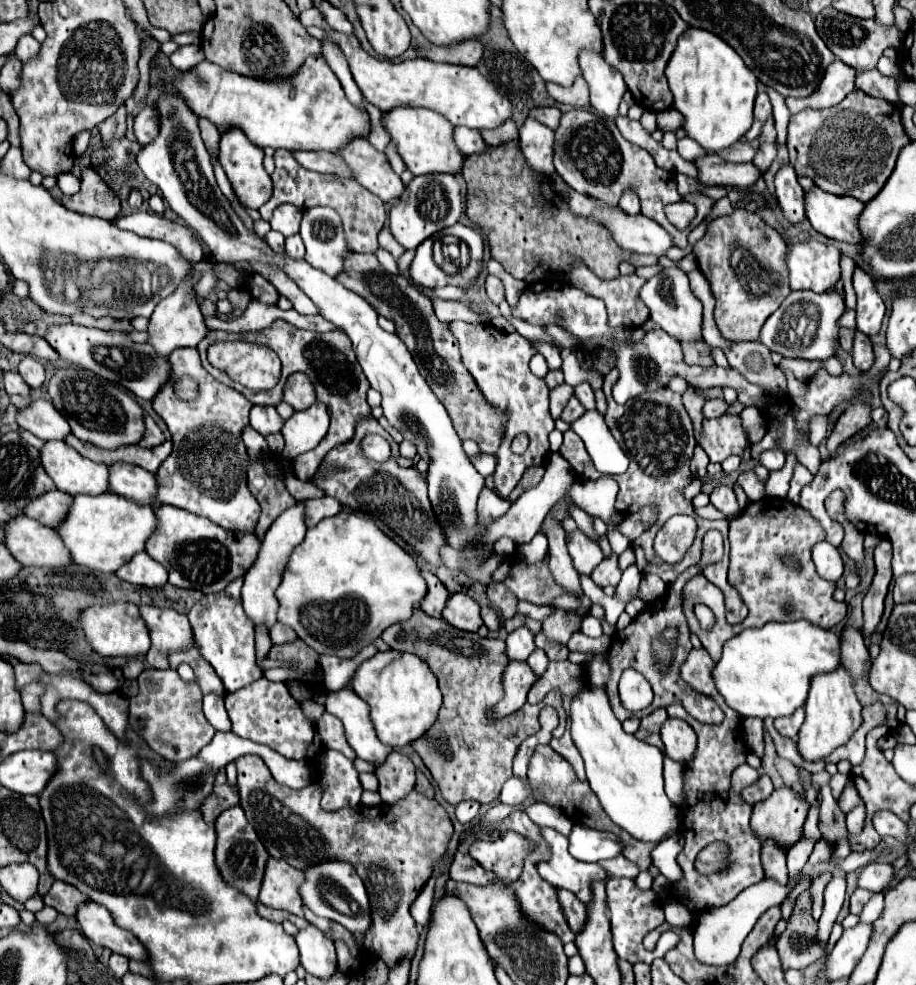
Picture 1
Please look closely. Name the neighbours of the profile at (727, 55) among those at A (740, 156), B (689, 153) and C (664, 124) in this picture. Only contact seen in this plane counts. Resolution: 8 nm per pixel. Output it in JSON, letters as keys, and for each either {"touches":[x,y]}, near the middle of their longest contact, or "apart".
{"A":{"touches":[729,146]},"B":{"touches":[697,143]},"C":{"touches":[681,113]}}

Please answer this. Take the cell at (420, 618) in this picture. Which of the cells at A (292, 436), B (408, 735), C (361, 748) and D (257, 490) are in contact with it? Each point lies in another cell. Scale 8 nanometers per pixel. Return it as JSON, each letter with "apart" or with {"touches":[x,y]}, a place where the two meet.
{"A":"apart","B":{"touches":[437,683]},"C":"apart","D":"apart"}

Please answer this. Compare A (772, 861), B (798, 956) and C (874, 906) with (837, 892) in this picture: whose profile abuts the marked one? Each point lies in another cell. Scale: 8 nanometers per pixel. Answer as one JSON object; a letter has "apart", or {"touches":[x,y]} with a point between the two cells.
{"A":"apart","B":{"touches":[816,935]},"C":"apart"}

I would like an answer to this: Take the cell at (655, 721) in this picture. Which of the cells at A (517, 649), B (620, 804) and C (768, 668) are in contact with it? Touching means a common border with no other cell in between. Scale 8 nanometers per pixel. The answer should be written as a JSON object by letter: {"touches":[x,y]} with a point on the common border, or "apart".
{"A":"apart","B":{"touches":[647,743]},"C":"apart"}

